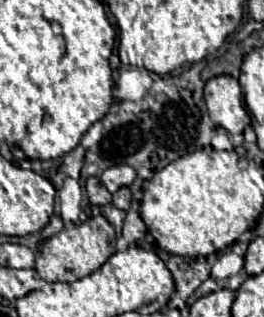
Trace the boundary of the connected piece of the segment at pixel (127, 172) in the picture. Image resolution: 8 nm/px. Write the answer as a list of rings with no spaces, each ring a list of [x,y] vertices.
[[[117,164],[117,166],[111,166],[107,168],[103,174],[101,174],[101,182],[103,186],[109,190],[109,192],[117,192],[119,188],[123,186],[129,186],[133,180],[135,180],[137,172],[127,166],[127,164]]]

